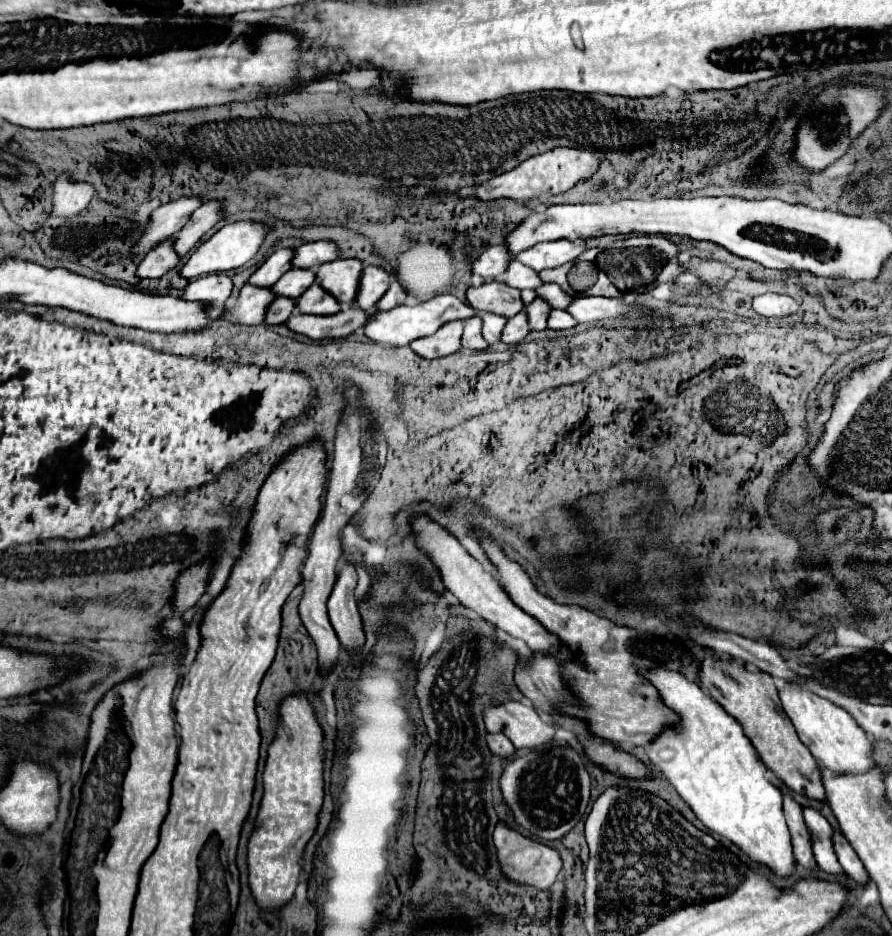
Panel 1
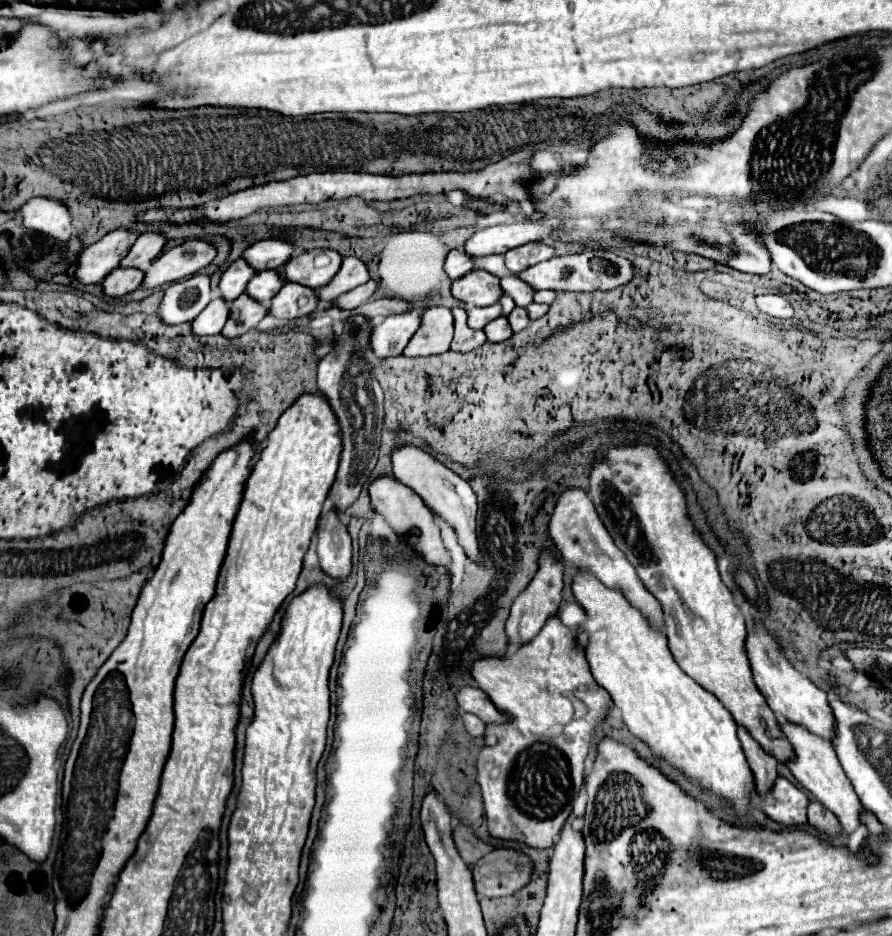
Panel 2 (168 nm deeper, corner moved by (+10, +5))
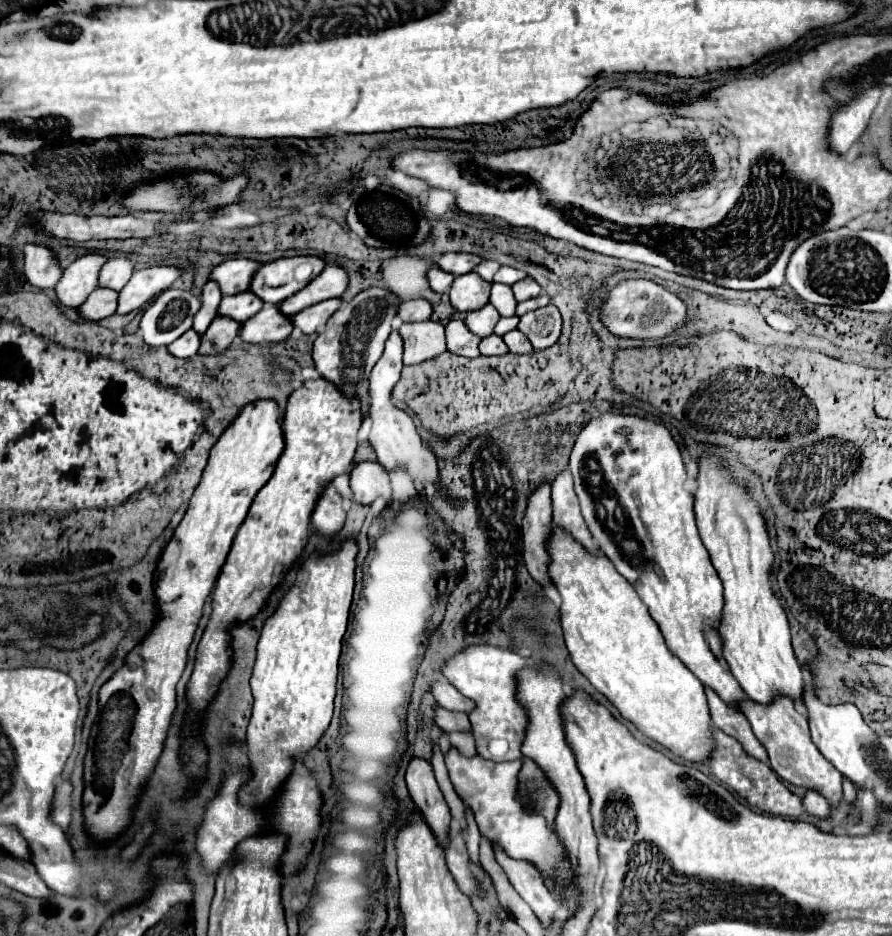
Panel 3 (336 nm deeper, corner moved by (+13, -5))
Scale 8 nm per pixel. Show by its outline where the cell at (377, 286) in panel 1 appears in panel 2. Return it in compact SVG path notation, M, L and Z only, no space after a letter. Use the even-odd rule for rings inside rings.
M346 256L342 260L342 266L336 272L334 280L330 280L326 286L320 286L314 292L318 296L320 306L326 306L330 300L338 298L342 292L348 292L350 288L356 288L358 284L364 284L368 280L370 280L370 276L368 276L366 264L356 256Z

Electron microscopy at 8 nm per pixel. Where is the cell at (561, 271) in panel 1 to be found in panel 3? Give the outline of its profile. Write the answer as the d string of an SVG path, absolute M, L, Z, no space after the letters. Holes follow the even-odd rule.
M529 276L513 284L513 294L515 294L515 298L517 298L519 302L539 296L539 292L541 292L541 287L533 278L529 278Z

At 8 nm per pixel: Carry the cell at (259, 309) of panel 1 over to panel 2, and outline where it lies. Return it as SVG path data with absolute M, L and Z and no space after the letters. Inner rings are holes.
M214 298L202 314L198 314L192 322L192 332L196 336L210 336L210 334L220 334L222 324L226 322L226 312L230 312L228 304L222 304L222 300Z

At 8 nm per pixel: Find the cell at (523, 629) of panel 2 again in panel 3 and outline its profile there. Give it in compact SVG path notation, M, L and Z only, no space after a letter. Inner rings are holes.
M541 484L529 498L523 518L523 560L533 580L541 586L549 586L547 566L551 564L547 542L551 538L551 486Z

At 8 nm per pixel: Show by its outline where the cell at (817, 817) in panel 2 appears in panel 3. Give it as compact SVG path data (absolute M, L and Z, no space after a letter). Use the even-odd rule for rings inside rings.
M807 792L805 798L803 798L803 808L807 814L815 816L815 818L829 818L831 816L831 810L829 810L829 804L823 796L819 796L817 792Z

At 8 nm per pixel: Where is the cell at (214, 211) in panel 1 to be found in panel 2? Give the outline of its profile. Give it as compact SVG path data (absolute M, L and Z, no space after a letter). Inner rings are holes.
M156 232L142 234L132 244L128 254L122 258L120 266L122 268L140 268L140 270L144 270L154 262L154 258L158 258L164 244L166 244L166 238L162 234L156 234Z

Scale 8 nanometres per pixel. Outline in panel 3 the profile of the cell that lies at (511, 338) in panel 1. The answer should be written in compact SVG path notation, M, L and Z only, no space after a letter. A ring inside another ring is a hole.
M491 334L491 336L483 338L481 344L479 344L479 350L481 350L483 356L501 356L501 354L509 352L503 338L497 336L497 334Z

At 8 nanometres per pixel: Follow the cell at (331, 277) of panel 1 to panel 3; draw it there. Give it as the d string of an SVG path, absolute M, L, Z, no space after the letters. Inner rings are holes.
M319 256L279 258L259 268L259 272L253 276L251 290L263 298L263 302L279 304L283 298L303 290L303 286L317 278L325 266L325 260Z

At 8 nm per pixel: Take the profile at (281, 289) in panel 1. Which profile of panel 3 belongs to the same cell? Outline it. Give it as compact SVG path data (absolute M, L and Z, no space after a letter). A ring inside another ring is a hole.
M251 290L243 292L243 294L233 294L233 296L223 296L221 306L219 306L219 314L221 316L231 316L237 322L247 322L251 316L255 316L261 308L263 308L263 300L255 298L255 294L251 294Z

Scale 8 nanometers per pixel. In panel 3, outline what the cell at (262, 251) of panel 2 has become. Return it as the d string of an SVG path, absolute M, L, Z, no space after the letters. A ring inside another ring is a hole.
M231 258L213 268L211 280L219 282L223 294L245 292L247 286L251 284L251 274L255 274L255 270L259 270L259 266L263 266L263 264L257 260Z

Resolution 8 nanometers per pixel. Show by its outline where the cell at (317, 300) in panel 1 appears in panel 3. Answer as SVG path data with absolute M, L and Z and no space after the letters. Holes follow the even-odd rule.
M263 306L261 312L257 312L253 318L249 318L241 326L241 340L251 344L263 344L263 342L281 342L293 332L291 320L285 314L279 314L279 306Z

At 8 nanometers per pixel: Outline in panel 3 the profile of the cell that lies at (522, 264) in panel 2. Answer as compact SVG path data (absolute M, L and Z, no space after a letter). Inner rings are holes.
M501 266L499 272L495 274L495 282L501 282L501 284L515 284L517 280L523 280L525 278L525 272L523 270L517 270L513 266Z

